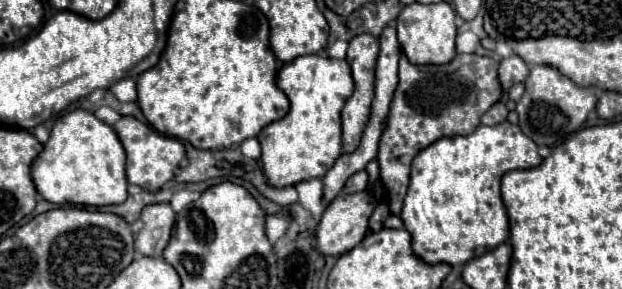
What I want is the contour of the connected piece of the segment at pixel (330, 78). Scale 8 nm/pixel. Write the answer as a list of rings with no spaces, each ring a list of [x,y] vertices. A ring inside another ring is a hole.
[[[320,55],[296,57],[280,69],[278,87],[290,99],[290,111],[286,117],[266,125],[258,135],[268,183],[274,187],[286,187],[306,179],[324,177],[342,155],[340,111],[354,91],[348,61]]]

